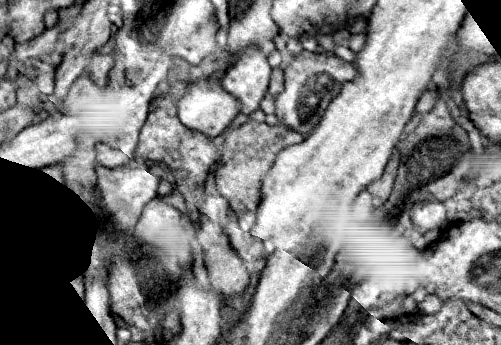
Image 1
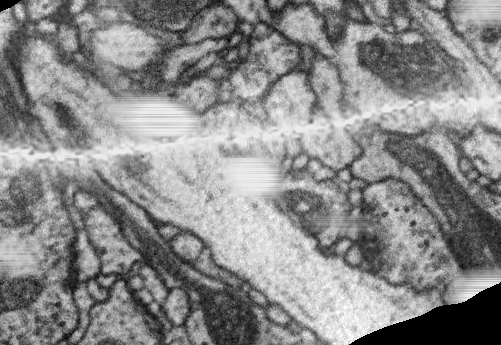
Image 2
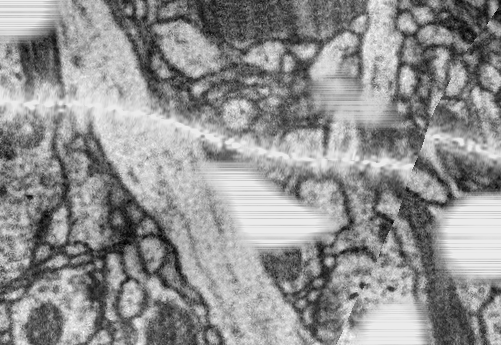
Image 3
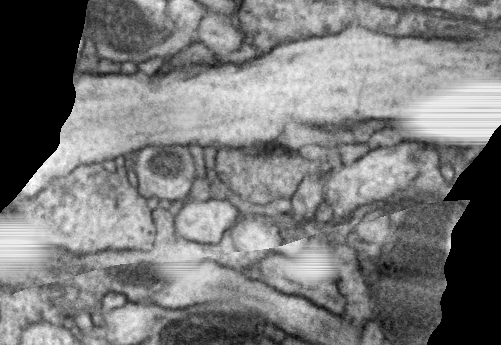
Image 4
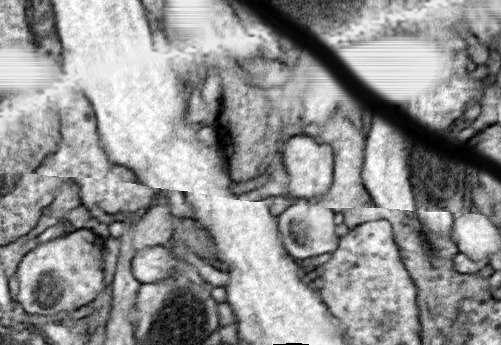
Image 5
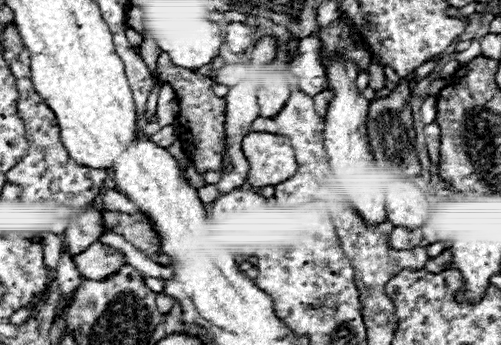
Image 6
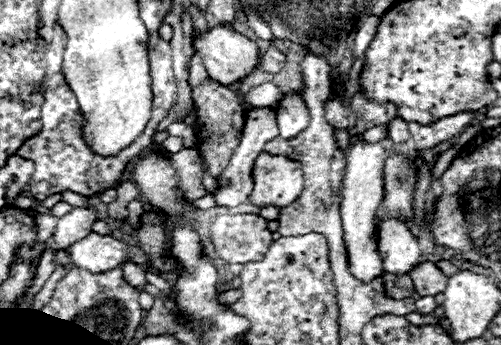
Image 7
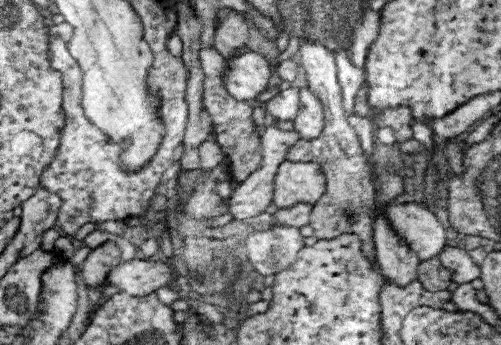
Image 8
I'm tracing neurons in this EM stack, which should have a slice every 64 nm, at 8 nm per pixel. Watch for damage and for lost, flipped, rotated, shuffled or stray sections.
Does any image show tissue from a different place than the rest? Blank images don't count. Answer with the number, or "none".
none

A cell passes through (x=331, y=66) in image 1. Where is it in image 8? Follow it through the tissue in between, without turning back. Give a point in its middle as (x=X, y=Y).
(x=271, y=253)

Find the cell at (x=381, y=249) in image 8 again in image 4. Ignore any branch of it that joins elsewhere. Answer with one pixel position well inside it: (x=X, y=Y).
(x=209, y=282)

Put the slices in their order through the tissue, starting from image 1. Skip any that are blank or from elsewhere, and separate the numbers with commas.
1, 2, 3, 4, 5, 6, 7, 8

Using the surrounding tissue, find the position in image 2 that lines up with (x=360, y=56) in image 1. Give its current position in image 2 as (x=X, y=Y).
(x=339, y=261)

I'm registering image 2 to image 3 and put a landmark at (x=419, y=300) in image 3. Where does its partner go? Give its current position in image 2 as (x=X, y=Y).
(x=447, y=234)

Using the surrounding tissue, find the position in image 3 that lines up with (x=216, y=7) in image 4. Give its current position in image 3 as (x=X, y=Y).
(x=120, y=272)

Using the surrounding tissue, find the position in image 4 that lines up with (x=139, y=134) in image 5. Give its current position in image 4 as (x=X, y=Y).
(x=293, y=72)

